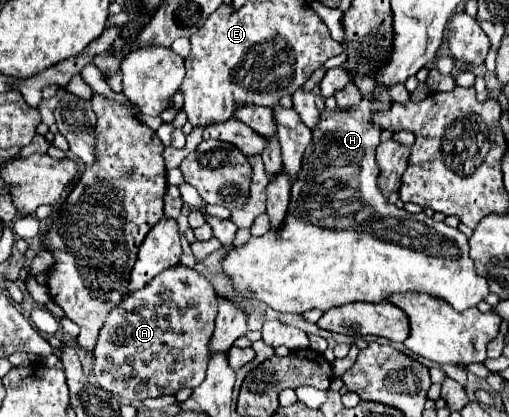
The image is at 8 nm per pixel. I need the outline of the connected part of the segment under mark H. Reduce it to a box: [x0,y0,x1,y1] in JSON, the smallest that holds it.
[224,95,490,313]

